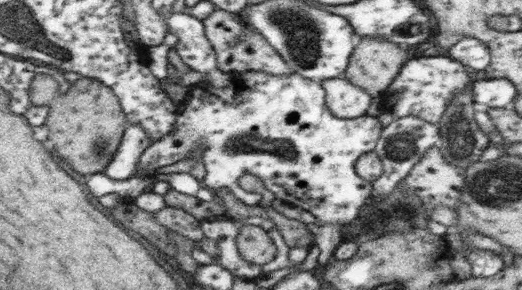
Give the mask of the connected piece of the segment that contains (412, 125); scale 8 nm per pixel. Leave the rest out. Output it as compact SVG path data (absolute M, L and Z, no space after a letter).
M416 116L394 117L392 122L382 129L374 149L380 160L382 160L384 173L376 181L372 182L374 191L370 205L374 205L374 196L376 201L382 201L384 197L388 197L391 189L396 187L410 173L410 169L422 159L422 155L426 155L426 151L430 147L439 145L440 141L439 125L428 123Z

